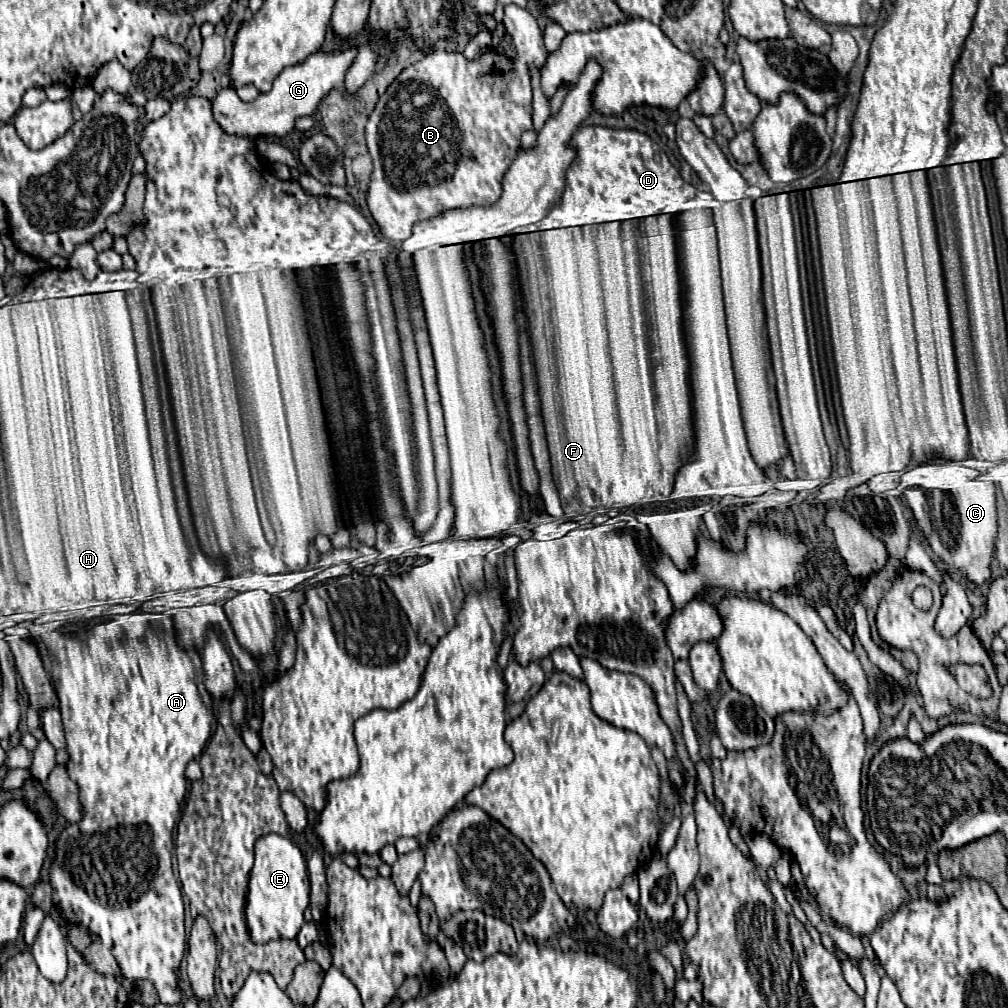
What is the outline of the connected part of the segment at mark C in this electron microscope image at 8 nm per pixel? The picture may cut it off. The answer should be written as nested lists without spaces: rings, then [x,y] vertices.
[[[946,461],[910,469],[902,475],[898,485],[932,551],[948,569],[956,569],[956,573],[976,587],[990,581],[998,533],[994,483],[984,483],[978,475],[974,469]]]

